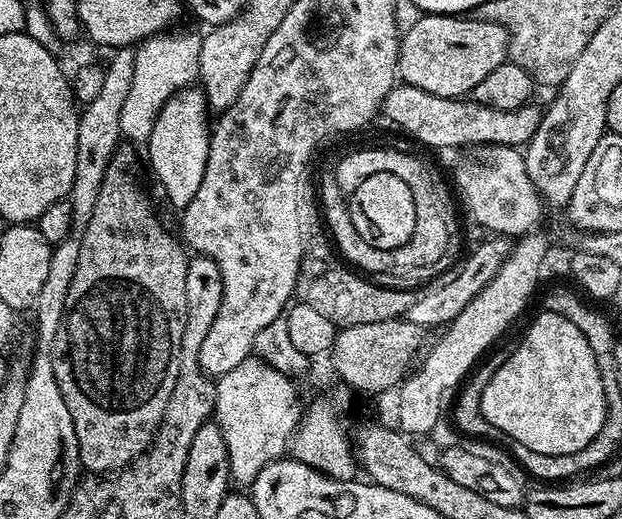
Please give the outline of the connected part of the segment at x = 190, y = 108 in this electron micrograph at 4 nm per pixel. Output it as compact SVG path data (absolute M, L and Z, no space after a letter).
M202 88L182 89L170 97L165 107L161 107L153 123L153 131L145 142L151 169L175 211L182 211L191 202L193 195L197 195L197 187L201 187L201 179L205 179L213 128L212 118L207 118L207 113L209 106Z

